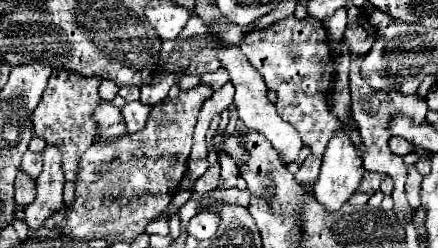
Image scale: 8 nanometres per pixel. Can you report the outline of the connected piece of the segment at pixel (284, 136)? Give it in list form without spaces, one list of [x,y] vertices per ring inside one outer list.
[[[229,47],[229,51],[221,51],[221,65],[229,71],[231,83],[235,87],[235,105],[239,109],[239,119],[243,121],[243,125],[247,129],[253,129],[253,131],[259,131],[261,135],[265,135],[265,139],[273,145],[273,149],[279,153],[279,157],[281,157],[281,161],[285,165],[293,163],[299,157],[301,149],[303,149],[301,137],[297,135],[297,131],[295,131],[295,127],[291,123],[283,121],[277,115],[275,105],[269,103],[269,99],[267,99],[267,87],[265,87],[261,75],[257,75],[257,71],[245,59],[245,55],[243,55],[243,51],[239,47]]]

